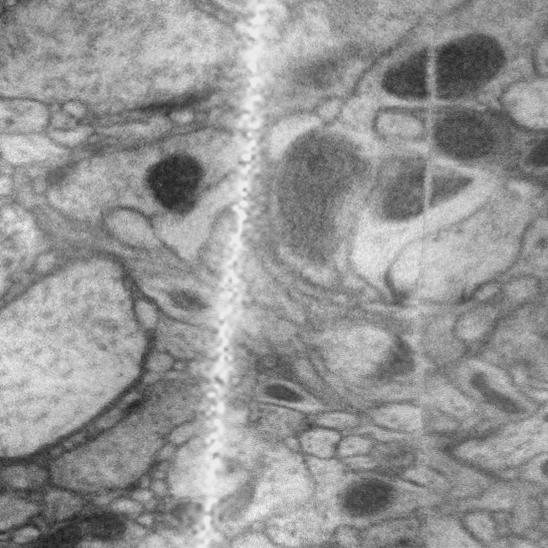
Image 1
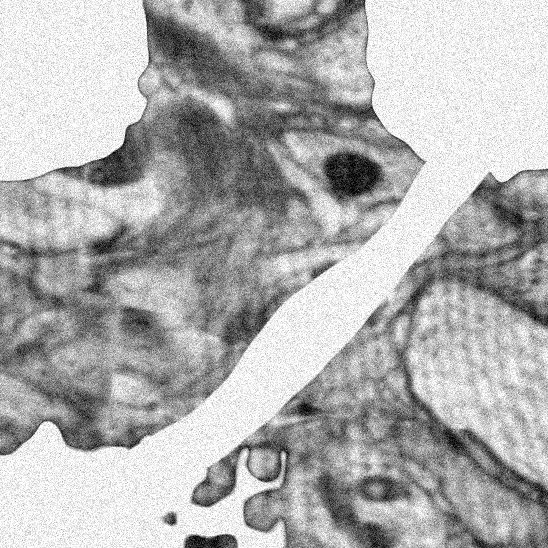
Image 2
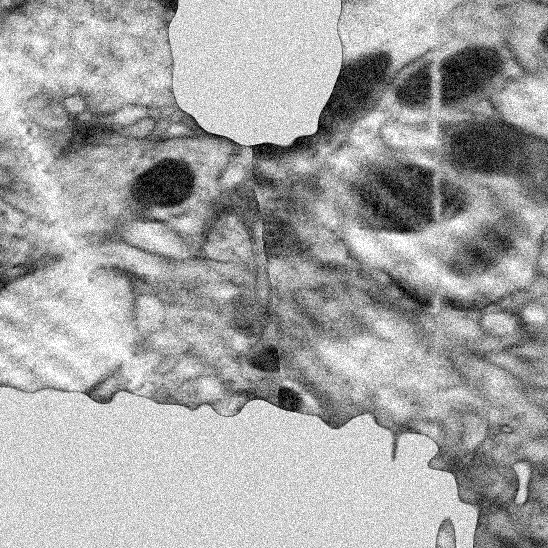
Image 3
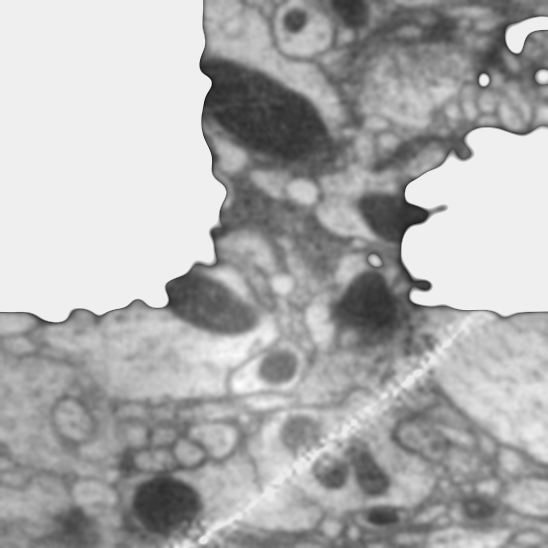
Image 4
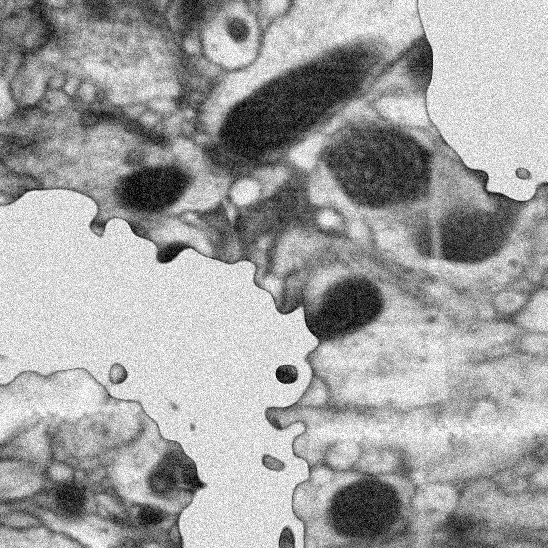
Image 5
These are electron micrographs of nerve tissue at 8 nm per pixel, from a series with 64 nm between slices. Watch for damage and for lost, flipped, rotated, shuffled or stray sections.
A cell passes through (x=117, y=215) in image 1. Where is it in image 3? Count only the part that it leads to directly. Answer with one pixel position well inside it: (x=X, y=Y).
(x=153, y=237)

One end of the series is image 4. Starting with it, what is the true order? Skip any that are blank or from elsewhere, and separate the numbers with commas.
4, 5, 3, 2, 1

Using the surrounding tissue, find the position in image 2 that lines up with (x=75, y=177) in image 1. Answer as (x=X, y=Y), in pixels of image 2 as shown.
(x=491, y=217)

